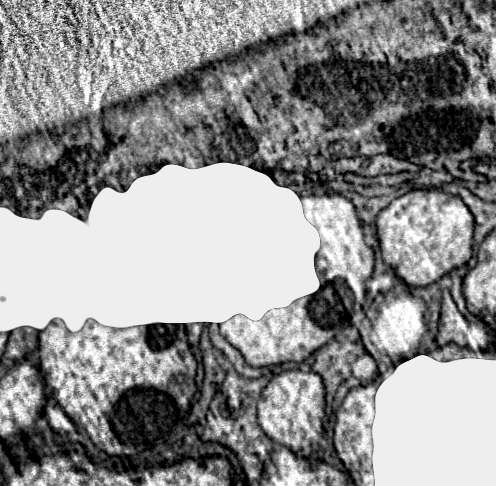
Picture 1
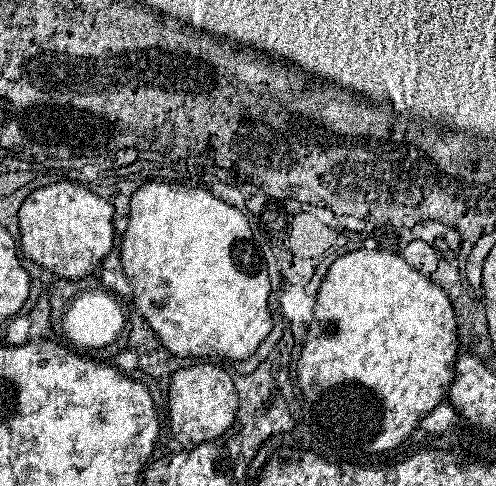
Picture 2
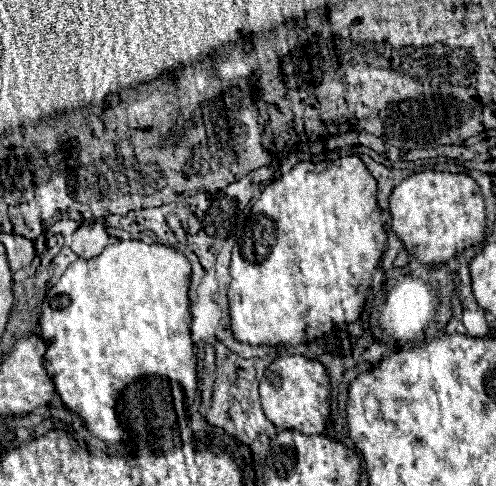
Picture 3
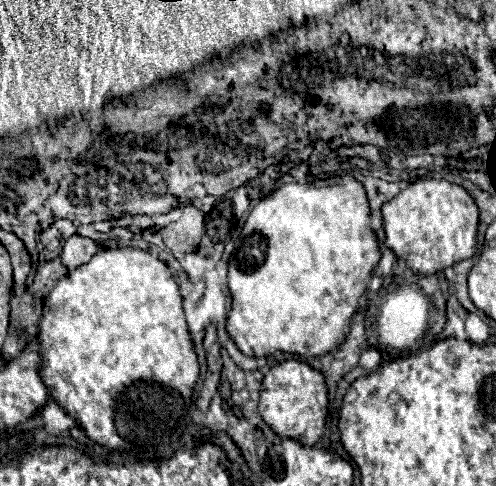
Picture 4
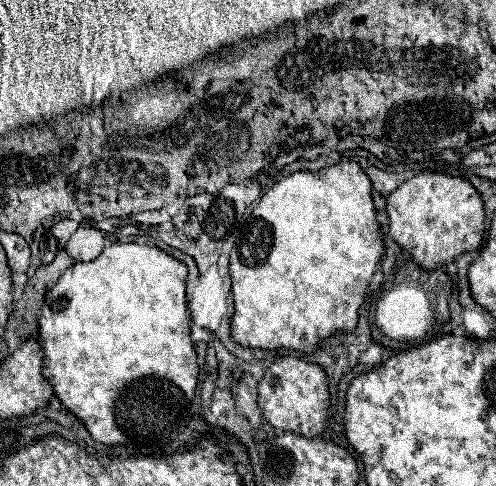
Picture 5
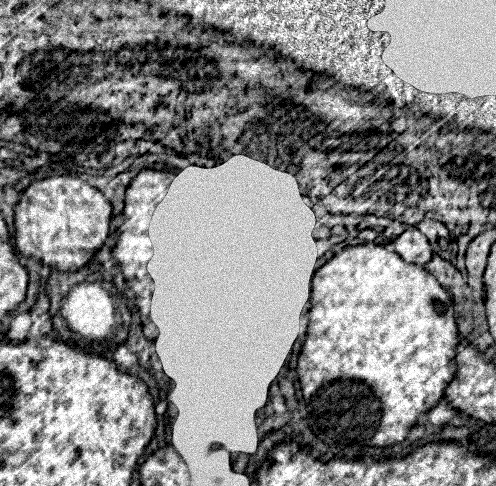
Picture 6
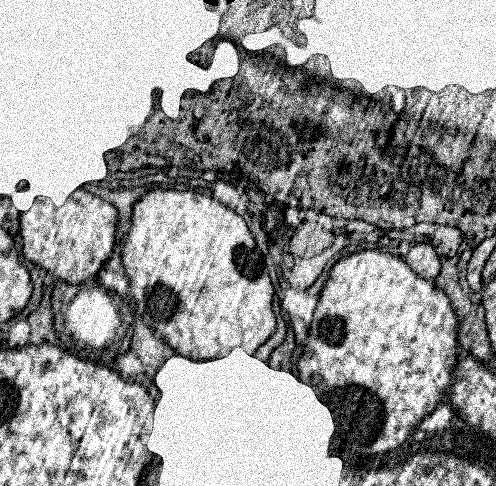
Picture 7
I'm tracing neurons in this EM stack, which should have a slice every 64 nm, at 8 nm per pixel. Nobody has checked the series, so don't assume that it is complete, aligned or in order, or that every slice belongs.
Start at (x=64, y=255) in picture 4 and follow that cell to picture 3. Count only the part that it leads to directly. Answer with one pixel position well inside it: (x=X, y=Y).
(x=88, y=242)

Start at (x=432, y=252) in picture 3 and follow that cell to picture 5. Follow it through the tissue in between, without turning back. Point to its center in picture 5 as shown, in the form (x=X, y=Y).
(x=435, y=218)

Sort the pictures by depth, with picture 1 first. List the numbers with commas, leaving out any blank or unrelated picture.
1, 7, 2, 4, 6, 5, 3

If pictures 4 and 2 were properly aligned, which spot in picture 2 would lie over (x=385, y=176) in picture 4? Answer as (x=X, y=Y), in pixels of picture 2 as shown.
(x=110, y=176)

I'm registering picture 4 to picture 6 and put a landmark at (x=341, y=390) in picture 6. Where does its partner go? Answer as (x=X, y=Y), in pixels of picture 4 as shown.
(x=154, y=390)

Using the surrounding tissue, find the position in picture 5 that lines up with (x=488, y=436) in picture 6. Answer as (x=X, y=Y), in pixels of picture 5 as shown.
(x=7, y=436)

